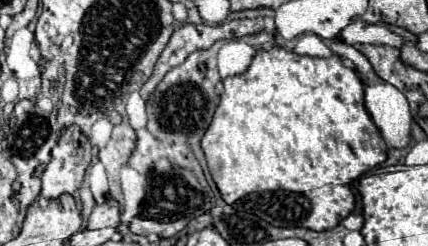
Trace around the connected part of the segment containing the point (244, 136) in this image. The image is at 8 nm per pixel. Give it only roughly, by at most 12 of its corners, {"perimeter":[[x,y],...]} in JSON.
{"perimeter":[[257,50],[201,140],[227,204],[331,230],[387,158],[335,54]]}

